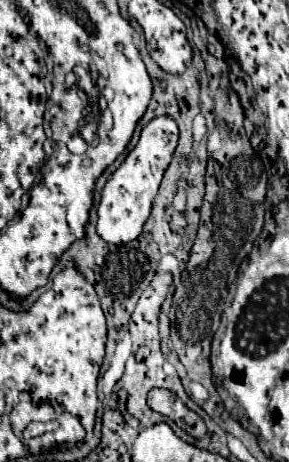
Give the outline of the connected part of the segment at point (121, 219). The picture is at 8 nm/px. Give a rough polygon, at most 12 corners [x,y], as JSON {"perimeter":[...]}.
{"perimeter":[[154,117],[108,179],[98,235],[134,241],[172,161],[178,125]]}

